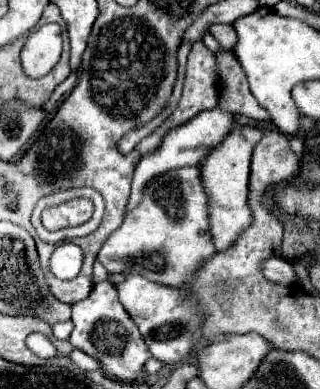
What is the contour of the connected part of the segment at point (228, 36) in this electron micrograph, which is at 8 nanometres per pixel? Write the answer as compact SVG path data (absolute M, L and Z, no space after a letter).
M216 24L216 26L212 26L210 28L210 34L222 44L222 48L224 50L234 50L234 46L236 46L236 32L234 32L234 26L220 26L220 24Z

